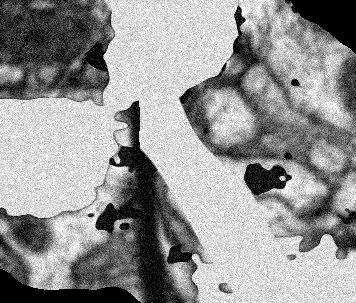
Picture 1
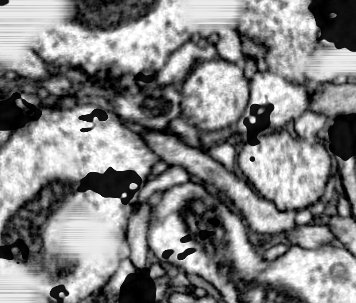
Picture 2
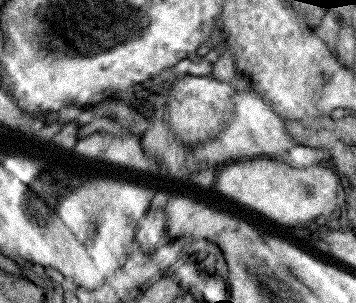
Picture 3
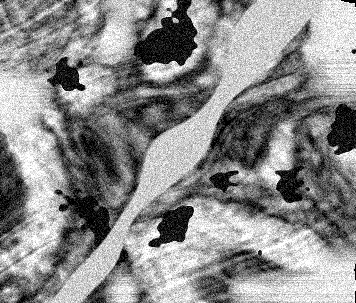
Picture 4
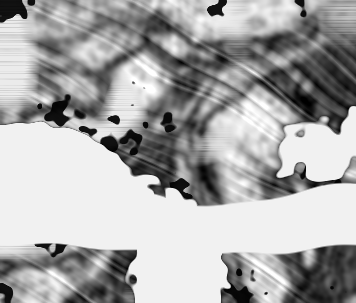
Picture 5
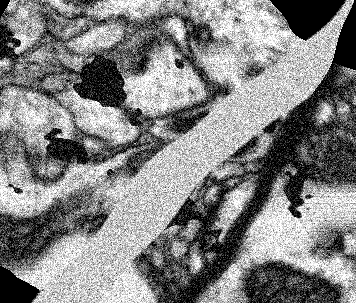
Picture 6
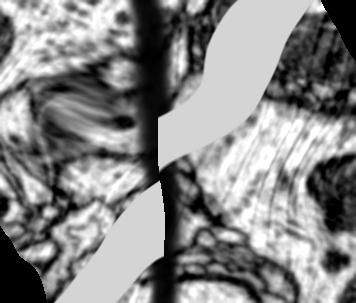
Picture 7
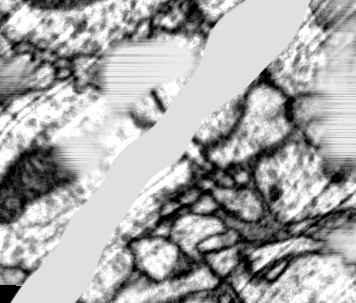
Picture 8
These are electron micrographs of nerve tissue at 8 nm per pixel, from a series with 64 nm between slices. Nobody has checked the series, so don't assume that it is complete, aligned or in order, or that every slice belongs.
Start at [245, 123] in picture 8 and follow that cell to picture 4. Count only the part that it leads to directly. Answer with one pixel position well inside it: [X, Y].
[115, 42]

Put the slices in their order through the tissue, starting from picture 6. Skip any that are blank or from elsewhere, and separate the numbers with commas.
6, 7, 1, 5, 4, 2, 3, 8

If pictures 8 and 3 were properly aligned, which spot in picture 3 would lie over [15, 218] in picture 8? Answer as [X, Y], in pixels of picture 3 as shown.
[51, 215]

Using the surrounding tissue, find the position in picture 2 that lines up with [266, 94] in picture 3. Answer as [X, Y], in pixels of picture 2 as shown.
[273, 69]

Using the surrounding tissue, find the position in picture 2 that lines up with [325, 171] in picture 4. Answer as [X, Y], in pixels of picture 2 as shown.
[168, 291]

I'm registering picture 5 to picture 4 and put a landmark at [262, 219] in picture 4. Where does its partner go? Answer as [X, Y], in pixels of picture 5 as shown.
[223, 192]

